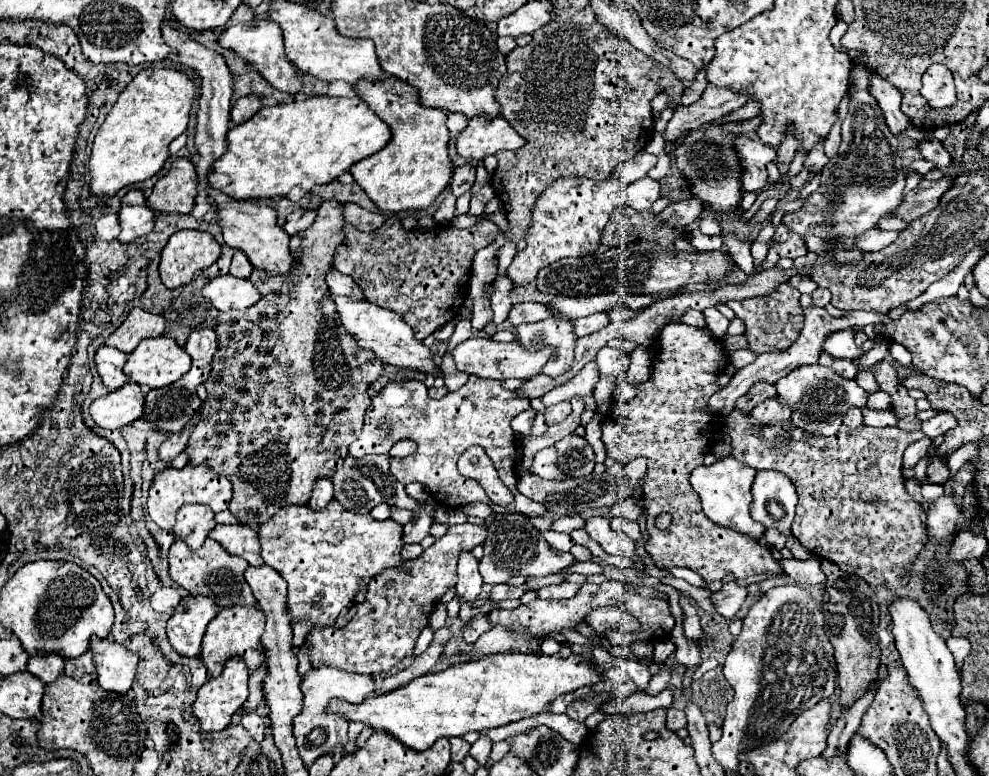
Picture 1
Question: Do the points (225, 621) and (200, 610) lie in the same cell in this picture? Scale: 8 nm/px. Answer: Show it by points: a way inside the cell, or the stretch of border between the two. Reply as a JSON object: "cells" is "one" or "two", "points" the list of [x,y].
{"cells":"two","points":[[200,657],[201,645],[203,642],[204,634],[206,633],[208,624],[216,617],[216,614],[219,612],[219,609]]}

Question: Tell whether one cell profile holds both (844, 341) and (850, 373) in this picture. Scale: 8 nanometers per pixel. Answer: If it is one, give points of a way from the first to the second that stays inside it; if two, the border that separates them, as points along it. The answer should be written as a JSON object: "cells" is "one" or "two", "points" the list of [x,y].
{"cells":"two","points":[[822,352],[826,353],[827,355],[830,355],[831,359],[853,361]]}

